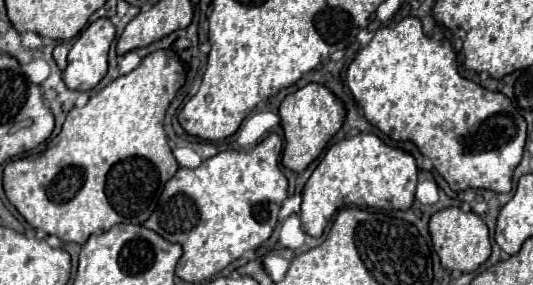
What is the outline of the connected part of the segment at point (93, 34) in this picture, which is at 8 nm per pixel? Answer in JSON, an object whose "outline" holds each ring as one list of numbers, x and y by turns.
{"outline":[[97,19,85,27,67,55,63,83,73,91,93,89,107,73,107,53,115,39,115,27,109,19]]}

